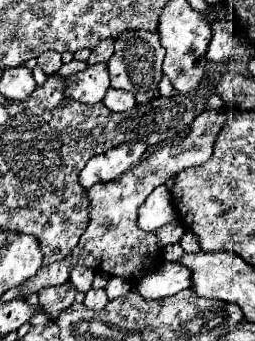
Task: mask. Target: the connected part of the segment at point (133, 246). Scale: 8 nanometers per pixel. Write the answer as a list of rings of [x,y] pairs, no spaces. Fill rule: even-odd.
[[[205,110],[201,112],[187,136],[177,144],[163,144],[161,148],[143,156],[133,168],[129,168],[119,180],[111,180],[105,184],[95,184],[87,188],[89,198],[89,224],[79,238],[79,244],[71,250],[71,254],[59,262],[53,262],[41,268],[33,278],[17,286],[19,298],[29,298],[47,286],[59,286],[69,280],[69,270],[73,266],[89,266],[95,272],[125,278],[131,284],[141,282],[147,274],[157,270],[163,264],[163,248],[157,244],[155,232],[145,232],[137,226],[137,210],[145,202],[145,198],[161,184],[165,184],[173,174],[189,168],[199,166],[211,158],[213,152],[213,138],[221,130],[225,122],[223,110]]]

